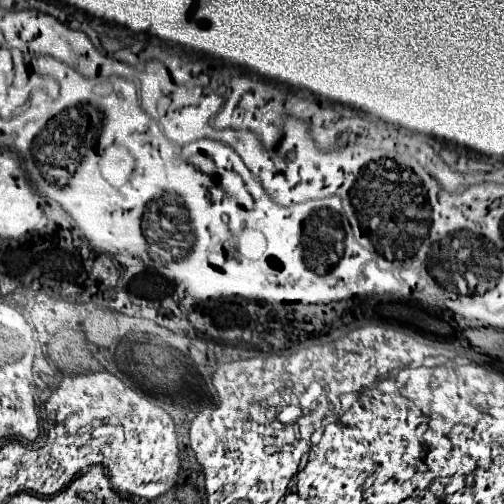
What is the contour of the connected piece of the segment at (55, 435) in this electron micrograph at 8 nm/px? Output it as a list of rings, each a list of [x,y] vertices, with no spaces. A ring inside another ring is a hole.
[[[100,371],[64,377],[46,401],[46,407],[52,427],[48,429],[46,443],[52,443],[56,451],[64,451],[68,459],[76,459],[80,467],[90,469],[94,463],[104,463],[118,489],[146,501],[176,487],[182,461],[170,415],[138,395],[116,375]],[[98,435],[104,435],[108,443],[96,443],[100,439]],[[92,443],[98,447],[96,451],[92,451]],[[90,455],[94,459],[92,463],[88,459]]]

